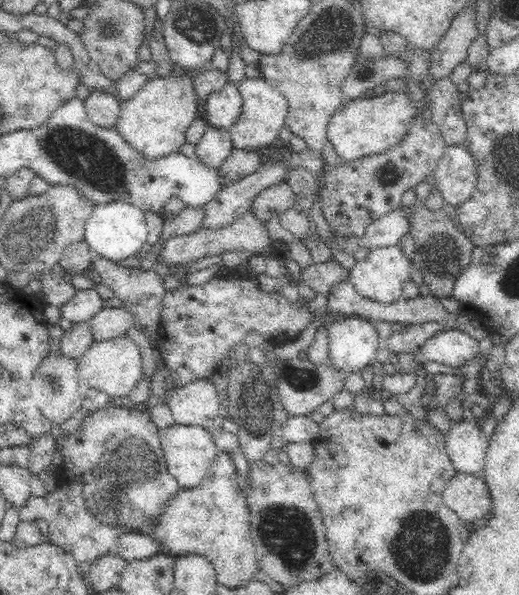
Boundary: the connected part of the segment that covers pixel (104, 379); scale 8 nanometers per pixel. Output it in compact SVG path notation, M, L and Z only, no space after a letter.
M124 334L111 340L93 341L78 362L78 378L85 380L90 388L102 390L114 399L128 396L142 379L142 371L143 357L139 347L131 339L124 337Z

